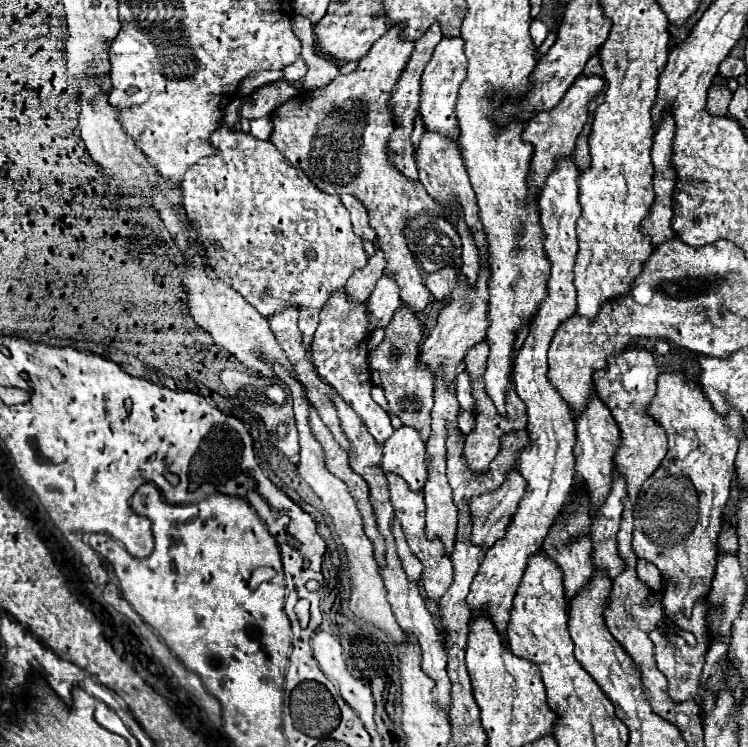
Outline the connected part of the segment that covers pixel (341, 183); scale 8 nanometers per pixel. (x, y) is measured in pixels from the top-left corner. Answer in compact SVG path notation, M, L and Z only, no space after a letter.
M396 25L384 33L368 55L360 59L356 71L338 75L316 91L302 91L276 109L276 113L272 113L274 131L270 141L294 167L302 167L324 193L350 193L364 201L370 209L370 221L378 235L376 239L388 257L386 273L392 273L400 283L400 299L410 309L422 311L428 305L430 293L422 283L420 269L408 249L404 231L412 219L426 213L448 219L452 207L442 207L428 195L420 181L404 177L404 173L388 159L388 143L396 131L390 97L414 49L414 41L404 41L402 31L404 25Z

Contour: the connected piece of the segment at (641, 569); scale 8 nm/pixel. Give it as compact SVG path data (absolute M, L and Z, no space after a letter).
M638 561L636 569L638 569L640 581L644 581L656 593L662 591L662 577L660 577L660 571L656 569L656 565L652 565L650 561Z

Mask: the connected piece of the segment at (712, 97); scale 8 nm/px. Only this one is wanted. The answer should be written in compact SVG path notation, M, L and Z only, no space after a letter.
M712 85L708 89L708 103L706 103L706 111L710 115L718 115L724 117L728 115L728 105L732 101L732 91L726 85Z

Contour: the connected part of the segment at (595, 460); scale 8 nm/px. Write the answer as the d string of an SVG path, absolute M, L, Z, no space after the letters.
M594 395L592 403L588 405L588 411L584 411L582 415L574 417L576 421L576 435L578 435L578 443L574 449L576 455L576 473L586 481L588 485L588 493L590 493L590 503L594 507L604 505L610 489L612 489L612 473L614 473L614 457L616 457L616 449L620 447L620 427L614 421L612 413L606 409L606 405Z

